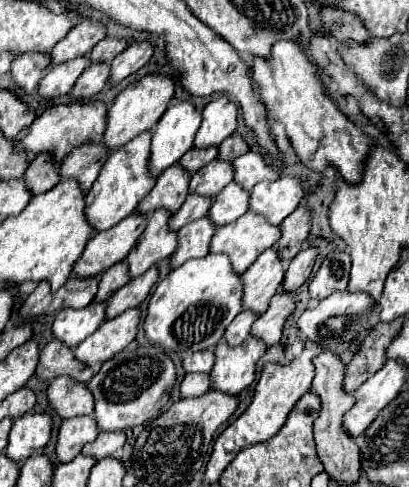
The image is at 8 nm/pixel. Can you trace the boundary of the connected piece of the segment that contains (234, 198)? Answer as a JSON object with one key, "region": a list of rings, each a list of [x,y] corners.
{"region":[[[230,183],[222,193],[214,197],[214,203],[210,207],[210,217],[216,225],[226,225],[230,221],[236,221],[248,211],[248,193],[246,189],[240,189],[240,185]]]}

